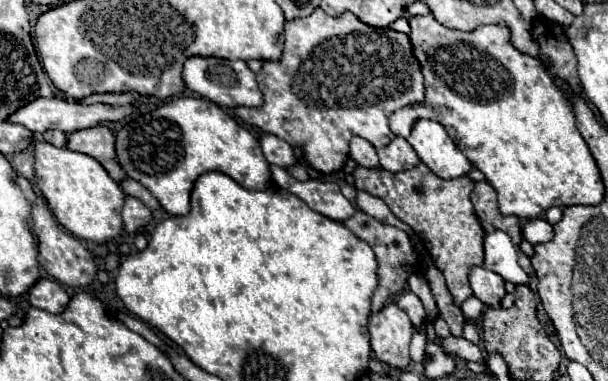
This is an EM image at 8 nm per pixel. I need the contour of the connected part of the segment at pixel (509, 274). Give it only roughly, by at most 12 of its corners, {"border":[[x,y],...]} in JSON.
{"border":[[504,231],[486,233],[484,267],[526,285],[529,275]]}

